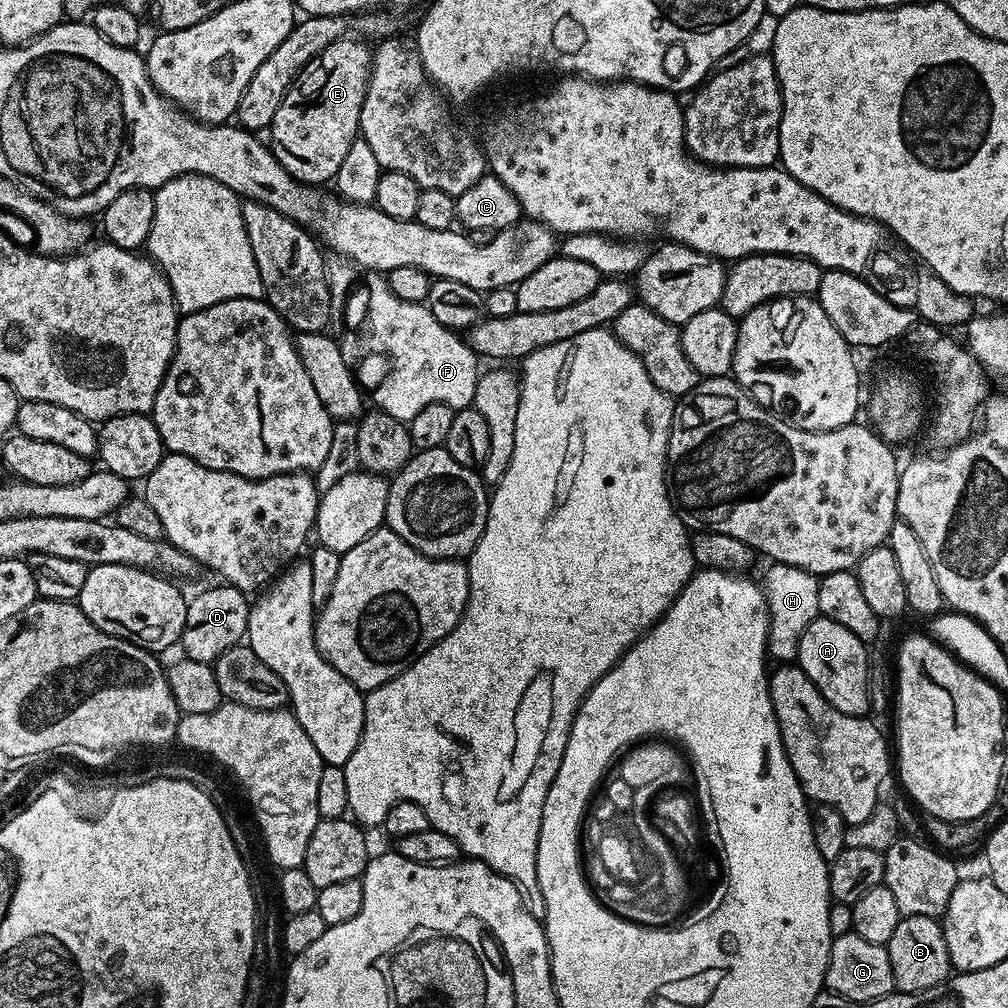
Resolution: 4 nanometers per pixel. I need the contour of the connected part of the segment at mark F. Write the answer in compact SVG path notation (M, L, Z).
M376 278L370 287L367 323L382 339L388 340L386 352L391 359L387 380L375 388L375 407L390 414L390 418L405 422L411 422L418 410L434 402L442 402L457 410L469 407L476 393L476 382L482 375L482 368L476 365L478 357L471 346L461 337L459 340L453 329L442 326L431 314L425 315L425 320L420 316L413 320L400 320L392 328L394 297L387 279Z

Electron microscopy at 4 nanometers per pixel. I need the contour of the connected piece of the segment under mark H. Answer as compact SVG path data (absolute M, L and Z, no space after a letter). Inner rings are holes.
M775 562L767 565L764 572L762 587L764 597L768 603L768 651L767 655L776 659L776 662L795 661L798 654L798 642L816 617L820 615L818 610L818 586L819 579L811 572L802 570L798 566L778 564Z

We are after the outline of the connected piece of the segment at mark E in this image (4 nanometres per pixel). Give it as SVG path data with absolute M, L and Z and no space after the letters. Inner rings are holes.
M345 38L326 46L292 81L270 129L270 147L295 180L309 186L335 181L338 166L360 131L362 102L372 72L372 52L360 38Z

